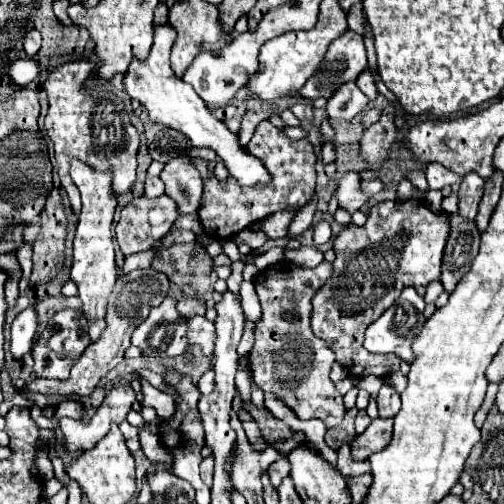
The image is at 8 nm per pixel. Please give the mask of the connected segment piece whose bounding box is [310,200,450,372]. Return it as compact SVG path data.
M408 200L408 202L380 202L380 204L376 204L374 208L370 208L370 216L368 216L368 222L366 222L364 226L348 224L348 226L334 238L334 246L332 246L334 252L336 252L336 260L334 260L334 264L332 264L332 266L334 266L334 276L318 290L316 296L312 298L312 316L310 316L310 322L312 322L312 332L314 332L318 338L326 340L326 344L336 352L336 360L338 360L344 368L348 368L350 372L356 372L356 370L352 370L352 368L354 368L356 364L360 364L358 358L360 358L362 352L364 352L362 340L364 340L366 328L368 328L374 320L378 320L384 310L388 310L388 308L392 306L392 302L396 300L396 296L402 292L404 286L414 286L414 288L418 290L418 294L424 296L426 286L428 286L432 280L438 280L438 276L440 276L440 264L442 264L442 254L444 254L444 244L446 244L446 240L448 240L448 234L450 234L450 222L448 222L448 214L446 214L446 212L430 212L430 208L424 206L424 204L418 204L418 200Z

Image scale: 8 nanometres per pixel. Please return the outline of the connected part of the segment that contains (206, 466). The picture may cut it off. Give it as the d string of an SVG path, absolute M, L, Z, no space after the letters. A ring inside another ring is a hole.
M208 456L202 460L200 464L200 476L202 476L202 482L210 488L212 486L212 470L214 470L214 458Z

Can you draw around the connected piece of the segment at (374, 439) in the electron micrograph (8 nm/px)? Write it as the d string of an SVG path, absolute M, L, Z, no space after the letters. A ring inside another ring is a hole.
M394 418L372 420L372 424L362 434L358 434L352 442L354 460L364 460L366 456L382 450L392 438L392 424L394 424Z

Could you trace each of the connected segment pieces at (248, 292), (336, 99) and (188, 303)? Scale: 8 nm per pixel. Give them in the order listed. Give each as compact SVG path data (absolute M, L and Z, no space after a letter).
M242 282L240 286L240 298L242 298L242 308L244 308L244 316L248 322L256 324L262 316L262 308L258 302L258 294L254 290L252 282Z
M352 82L352 84L344 84L344 88L338 88L332 94L332 98L326 104L326 112L334 120L336 118L344 120L344 118L352 118L364 112L366 104L368 104L366 94L356 86L356 82Z
M184 296L184 298L180 298L180 300L176 302L176 310L180 310L180 316L182 316L184 320L190 320L190 318L196 316L196 314L204 314L204 312L206 312L206 306L204 306L204 302L198 300L198 298L188 298L188 296Z

